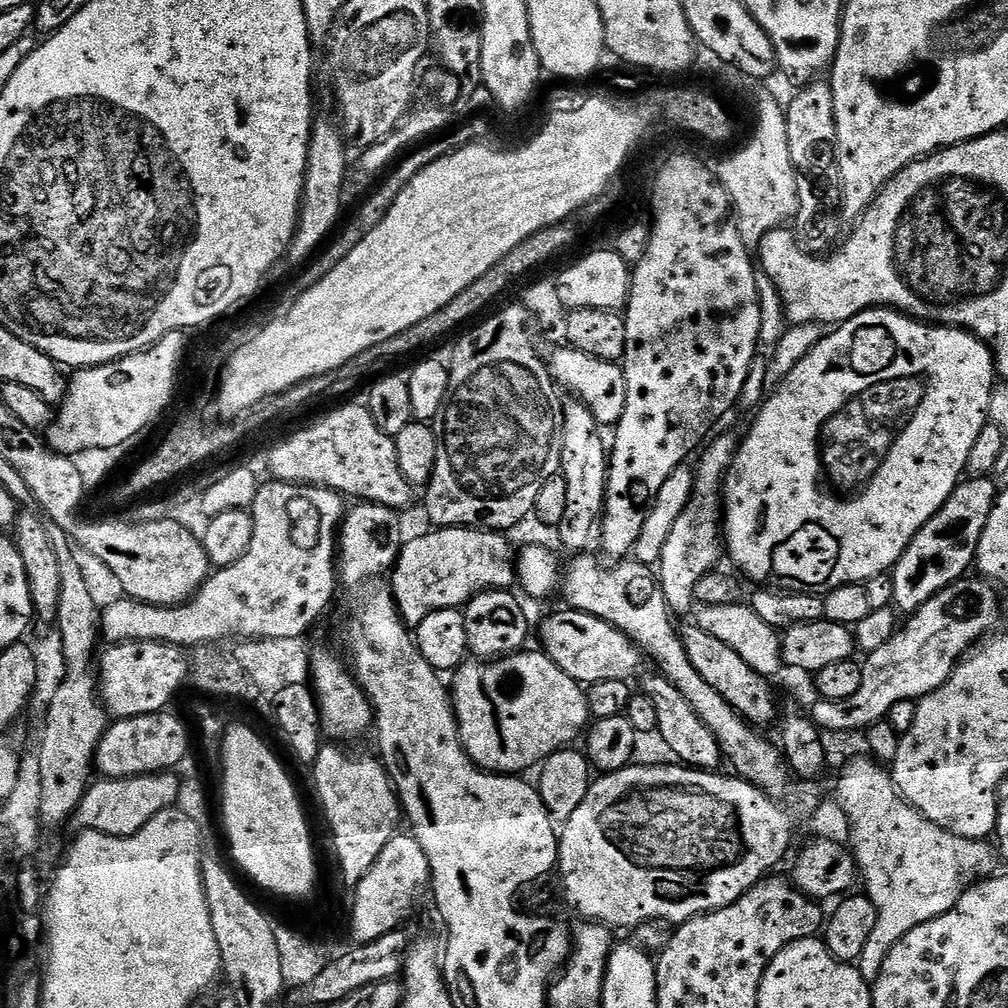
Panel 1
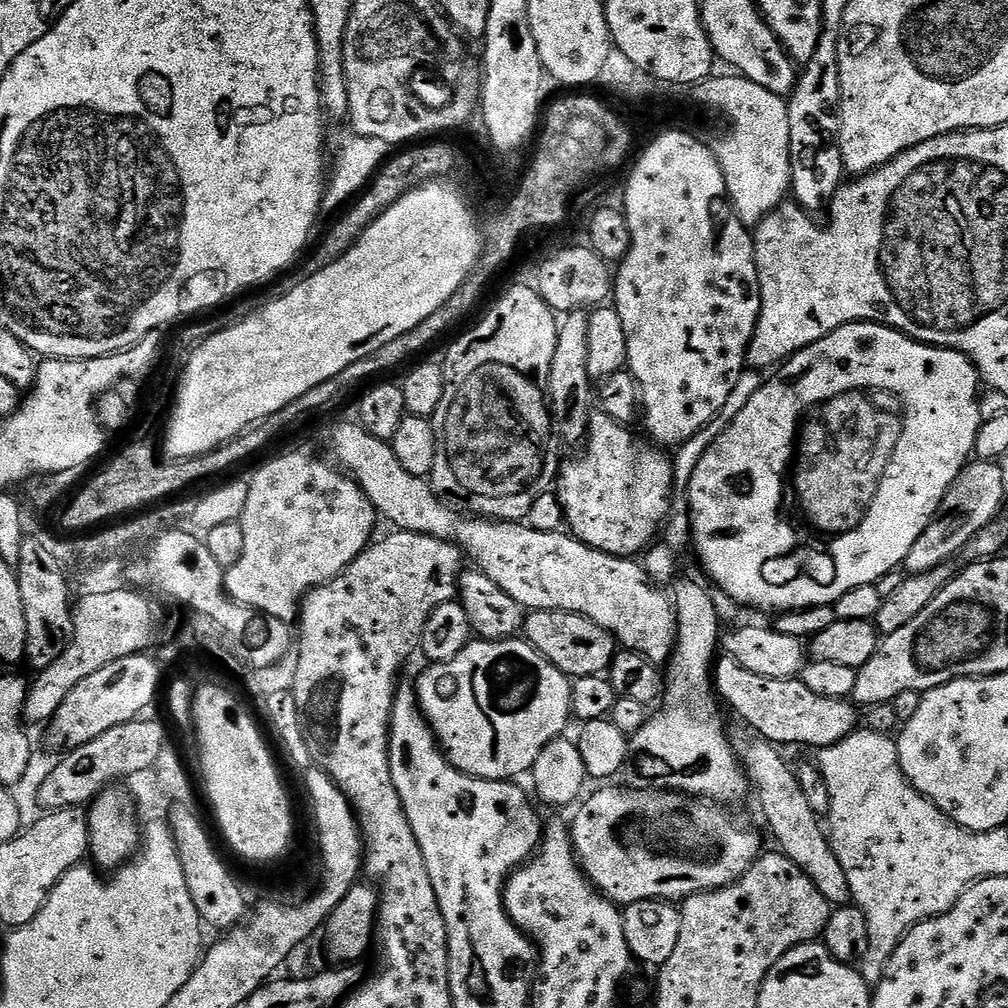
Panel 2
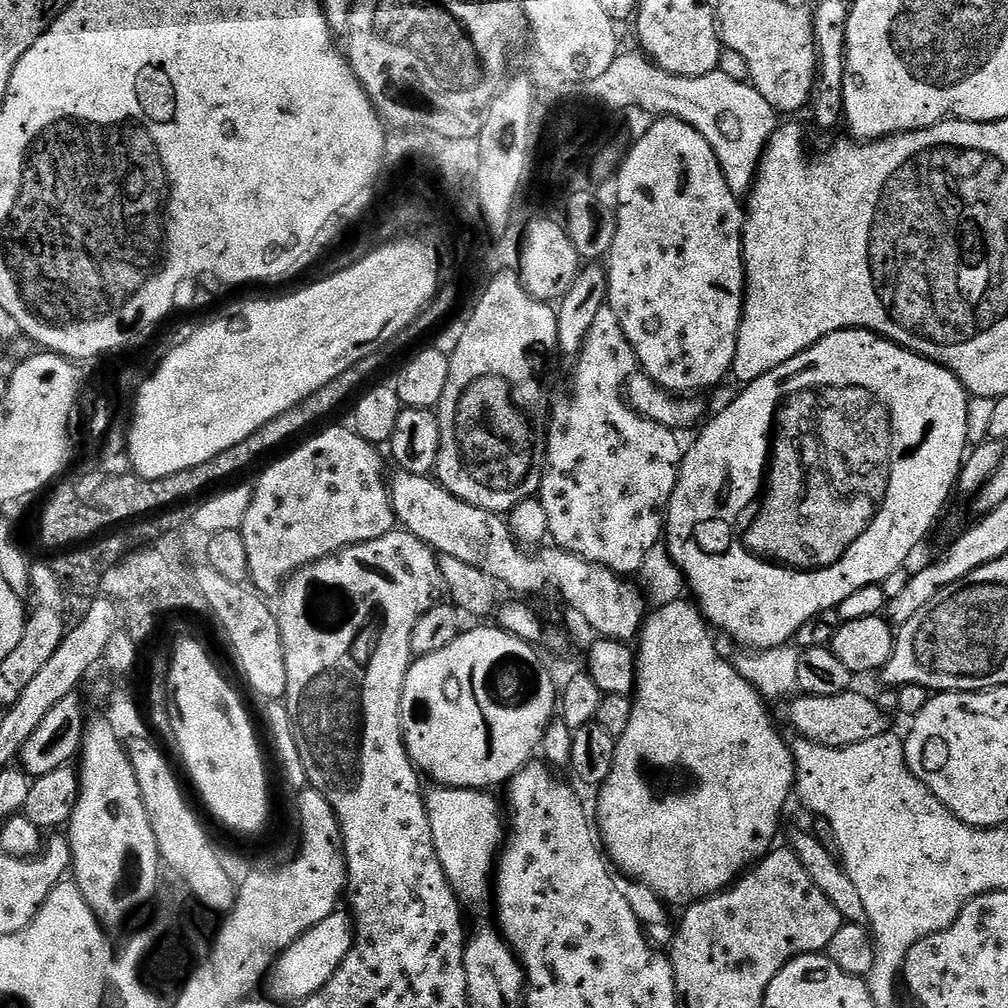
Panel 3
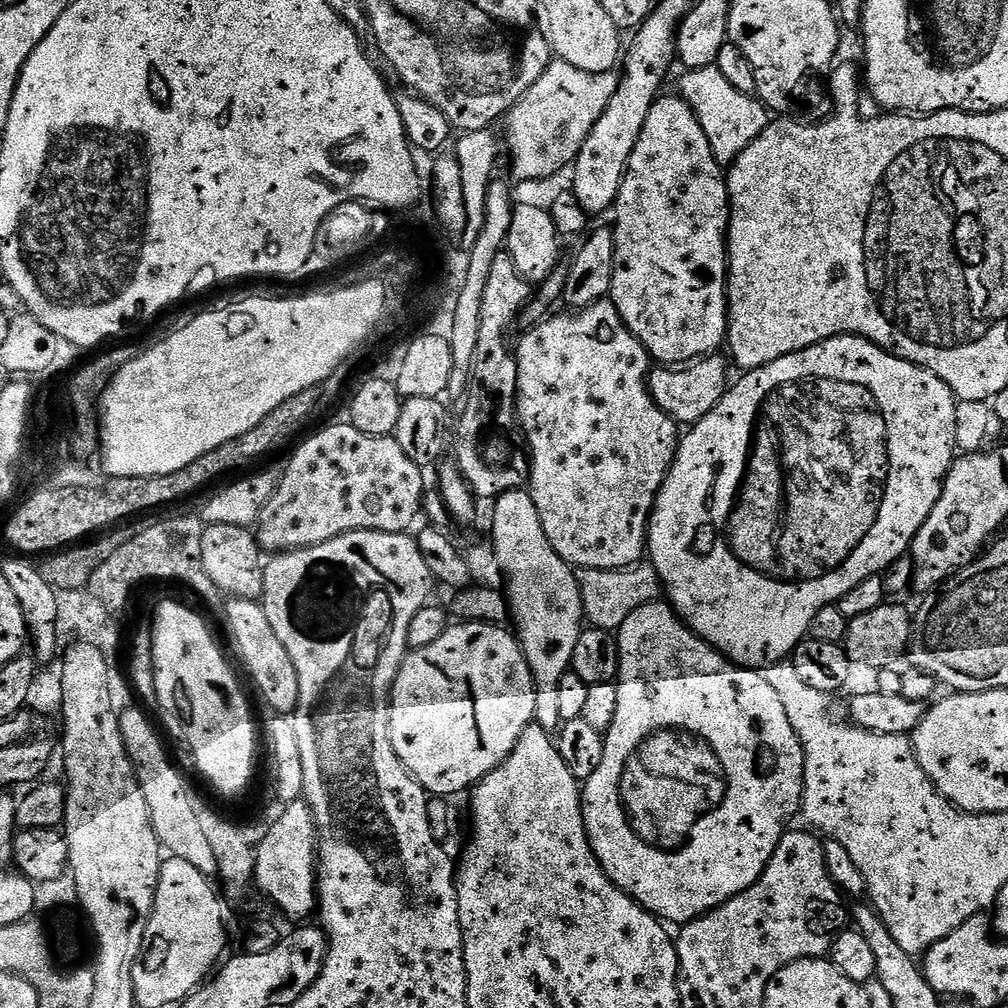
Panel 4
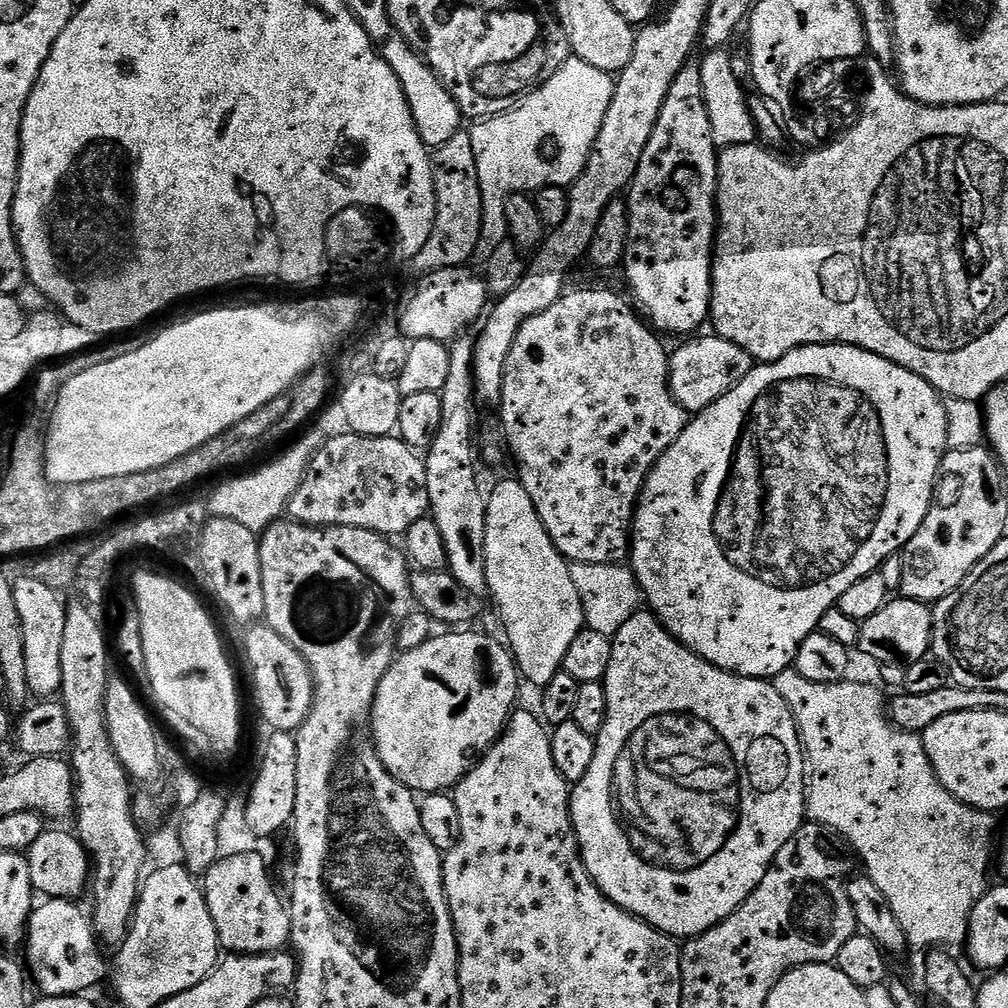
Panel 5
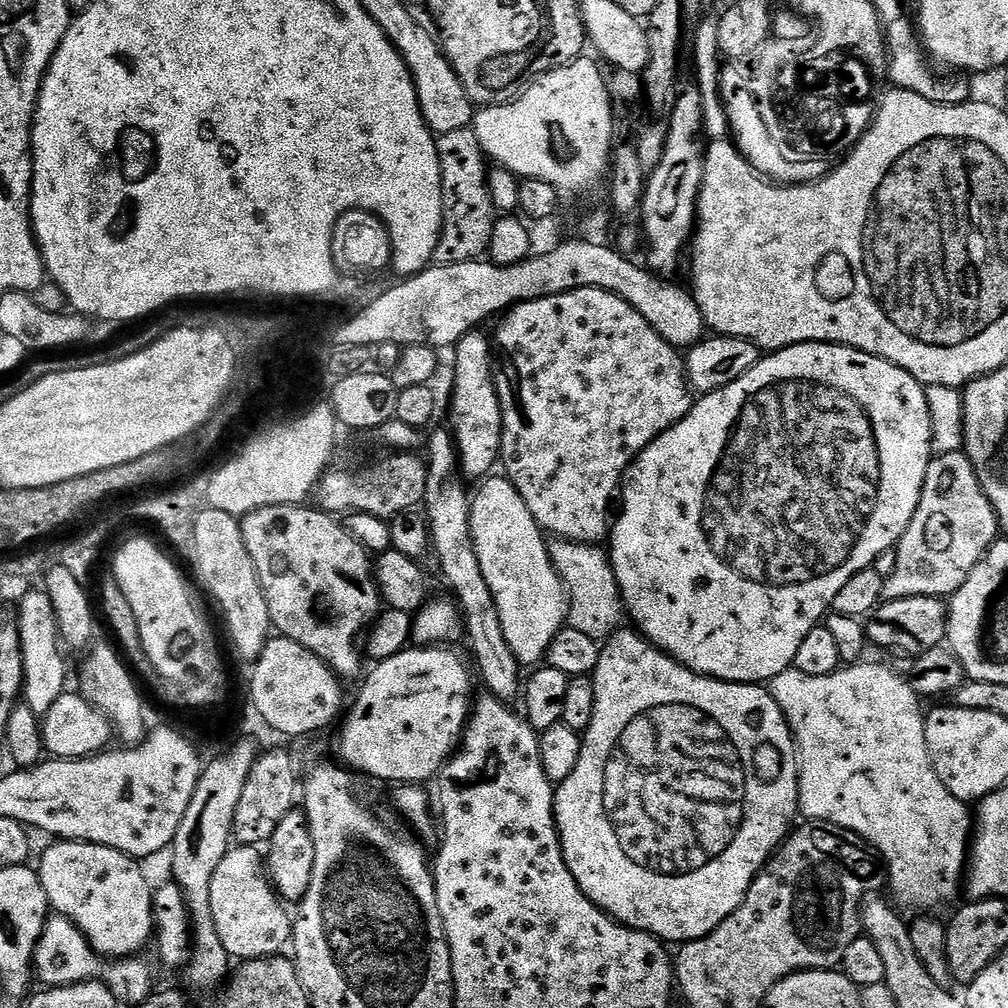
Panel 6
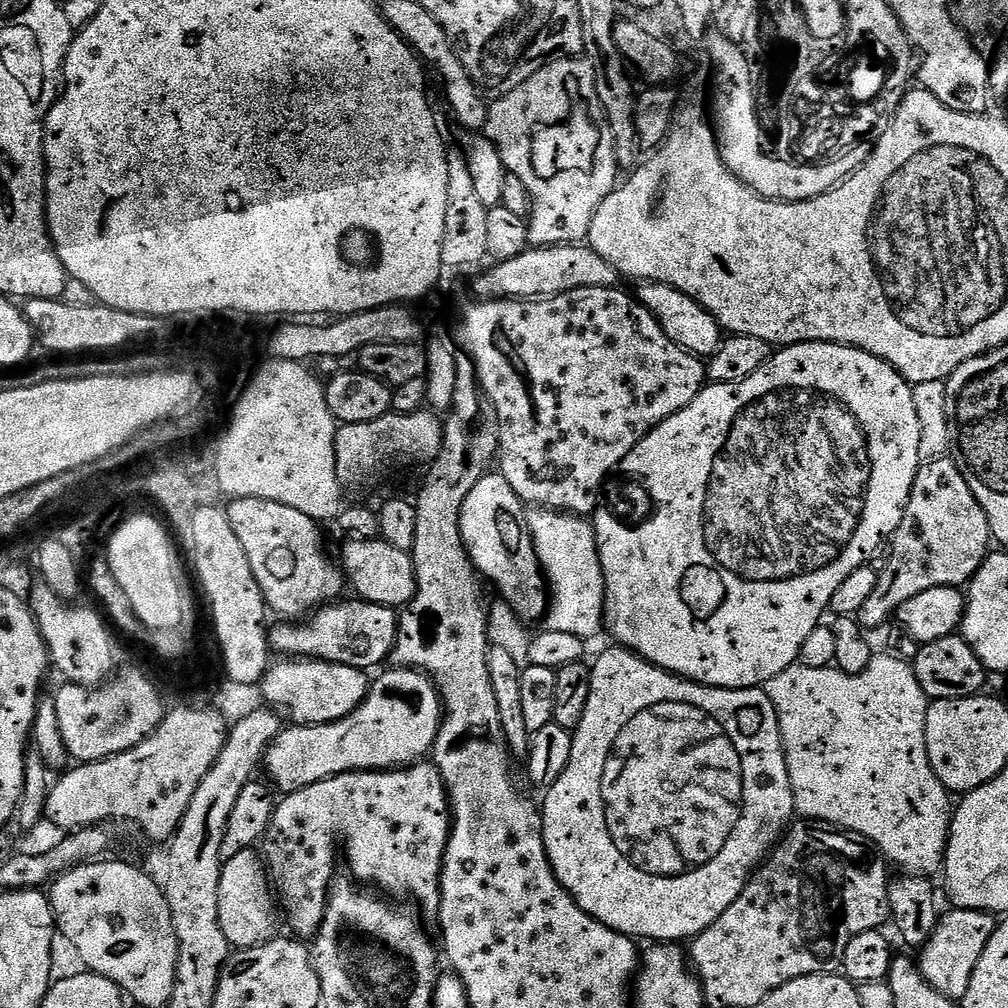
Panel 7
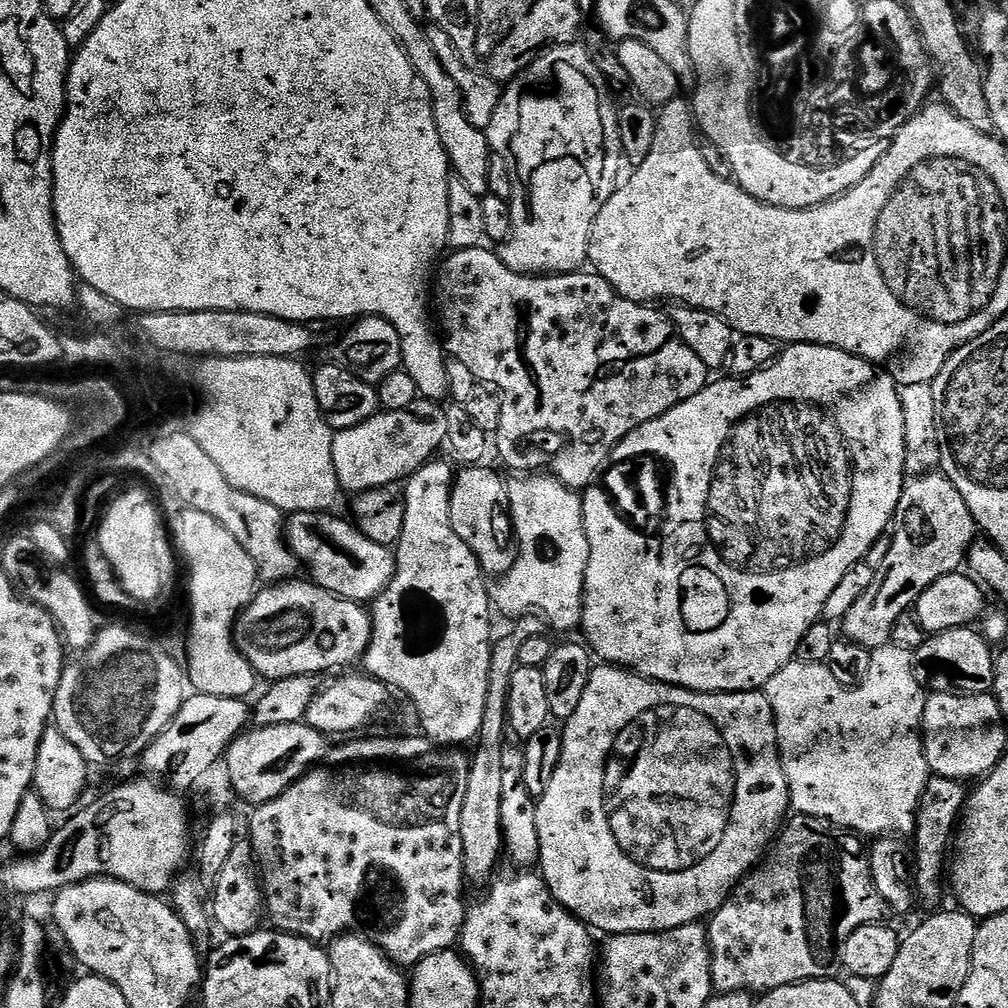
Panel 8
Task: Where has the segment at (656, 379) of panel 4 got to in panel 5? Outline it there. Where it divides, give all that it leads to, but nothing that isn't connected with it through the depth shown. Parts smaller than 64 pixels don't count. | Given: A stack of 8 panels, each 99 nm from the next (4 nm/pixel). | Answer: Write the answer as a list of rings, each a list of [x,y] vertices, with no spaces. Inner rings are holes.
[[[715,334],[704,335],[677,343],[680,345],[671,349],[668,357],[668,389],[672,391],[672,397],[690,414],[706,410],[714,402],[718,402],[718,398],[725,396],[738,382],[742,382],[742,378],[746,378],[746,374],[754,366],[752,356],[746,354],[742,346],[734,346],[734,342]]]

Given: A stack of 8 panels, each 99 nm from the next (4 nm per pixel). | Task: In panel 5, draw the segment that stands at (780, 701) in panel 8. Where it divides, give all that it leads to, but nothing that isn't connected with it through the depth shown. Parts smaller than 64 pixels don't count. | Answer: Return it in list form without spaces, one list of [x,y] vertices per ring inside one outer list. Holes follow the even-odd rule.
[[[795,670],[778,674],[774,678],[774,683],[778,694],[784,699],[786,706],[796,720],[796,729],[800,731],[800,742],[804,745],[806,760],[810,765],[810,783],[806,788],[807,815],[815,823],[827,826],[837,837],[843,838],[845,841],[848,839],[852,843],[853,850],[860,855],[860,860],[864,863],[863,871],[872,879],[874,886],[878,886],[878,890],[882,890],[886,902],[890,902],[891,908],[894,909],[894,914],[898,918],[899,924],[902,925],[902,930],[906,930],[909,949],[936,950],[941,946],[952,946],[948,944],[963,945],[968,939],[970,914],[976,903],[982,899],[990,887],[988,871],[994,868],[994,849],[997,847],[997,817],[991,812],[984,812],[980,808],[975,808],[958,798],[954,798],[954,794],[950,794],[950,790],[946,790],[946,786],[942,786],[938,774],[932,769],[932,763],[924,749],[923,739],[915,732],[903,732],[888,719],[886,696],[883,696],[874,685],[859,684],[855,678],[849,678],[837,684],[810,682],[806,678],[802,678],[802,674],[798,674]]]

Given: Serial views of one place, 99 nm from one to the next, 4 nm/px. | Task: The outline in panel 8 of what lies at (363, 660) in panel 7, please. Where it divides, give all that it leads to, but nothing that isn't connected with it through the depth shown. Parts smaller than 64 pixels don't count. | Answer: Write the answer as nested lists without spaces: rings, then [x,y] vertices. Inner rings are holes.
[[[293,578],[283,584],[274,584],[271,586],[264,586],[257,591],[255,599],[251,604],[240,613],[240,618],[236,622],[234,635],[236,638],[236,646],[240,652],[250,662],[250,666],[257,674],[257,677],[268,679],[268,682],[275,682],[277,680],[285,680],[291,676],[310,676],[313,674],[321,674],[320,672],[328,672],[331,668],[340,668],[336,670],[344,670],[347,664],[363,661],[365,652],[368,651],[370,642],[372,641],[372,614],[365,605],[355,604],[353,600],[347,600],[341,596],[334,595],[333,592],[327,592],[324,588],[319,588],[314,582],[309,582],[307,579]]]

